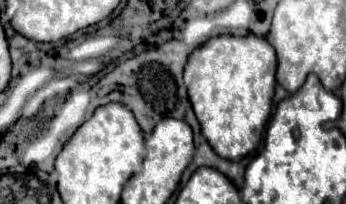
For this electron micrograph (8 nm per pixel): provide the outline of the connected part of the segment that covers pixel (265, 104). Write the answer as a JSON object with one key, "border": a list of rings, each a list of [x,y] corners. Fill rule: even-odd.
{"border":[[[217,36],[195,48],[185,66],[185,82],[201,132],[211,148],[225,160],[241,160],[253,152],[263,138],[271,116],[275,92],[277,56],[261,36]]]}

